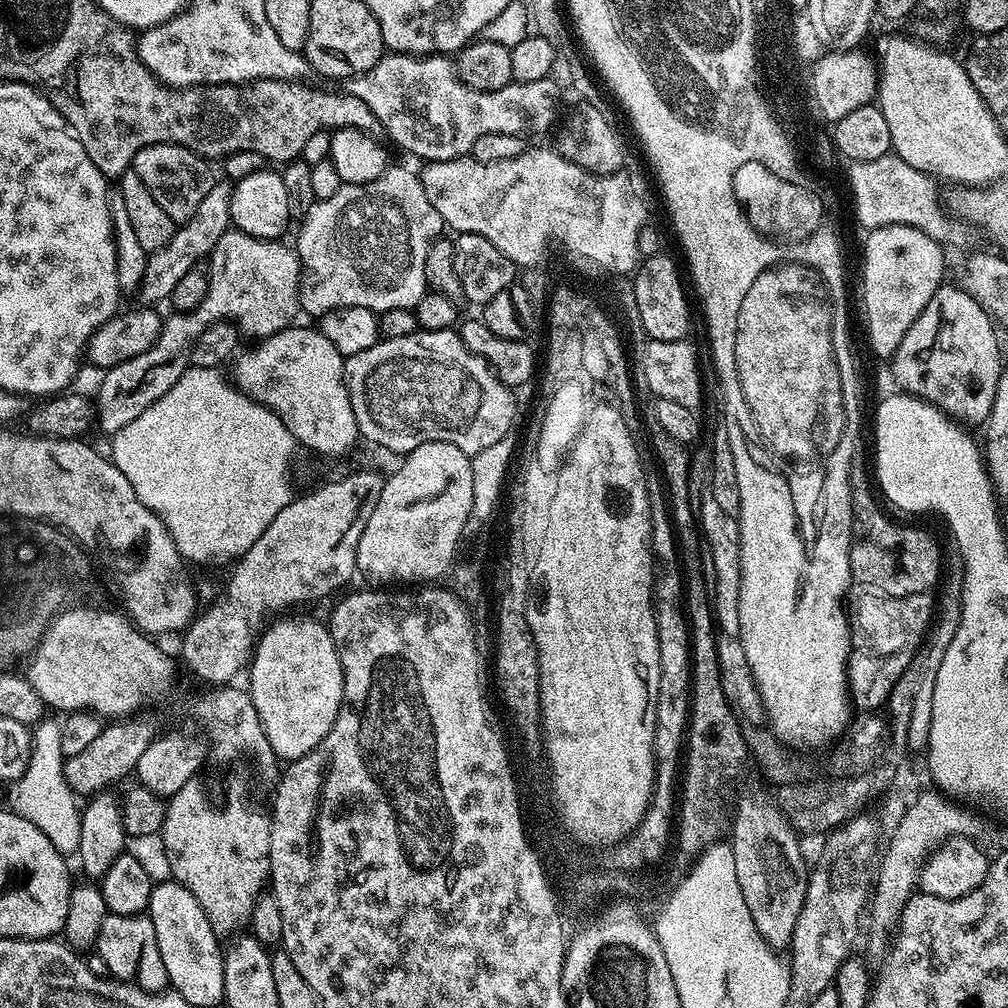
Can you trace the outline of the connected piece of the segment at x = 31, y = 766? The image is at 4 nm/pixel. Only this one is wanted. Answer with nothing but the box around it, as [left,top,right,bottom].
[10,718,82,856]

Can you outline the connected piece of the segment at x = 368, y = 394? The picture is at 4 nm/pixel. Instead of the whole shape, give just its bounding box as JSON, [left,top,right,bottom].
[344,328,516,454]

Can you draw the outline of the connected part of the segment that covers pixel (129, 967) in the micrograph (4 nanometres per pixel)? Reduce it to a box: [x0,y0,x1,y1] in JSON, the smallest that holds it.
[98,914,169,992]

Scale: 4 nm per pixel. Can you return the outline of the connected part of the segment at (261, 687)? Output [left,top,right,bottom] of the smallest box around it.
[248,620,344,762]

